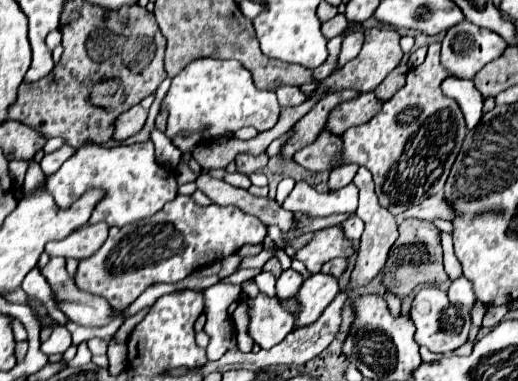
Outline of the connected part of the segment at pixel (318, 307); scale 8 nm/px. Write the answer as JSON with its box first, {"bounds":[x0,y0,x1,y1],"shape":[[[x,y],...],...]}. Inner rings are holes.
{"bounds":[295,273,339,327],"shape":[[[317,273],[305,279],[305,283],[297,293],[303,311],[295,319],[295,327],[305,327],[315,319],[319,319],[319,315],[325,311],[331,299],[335,299],[337,293],[339,293],[339,281],[333,275]]]}

